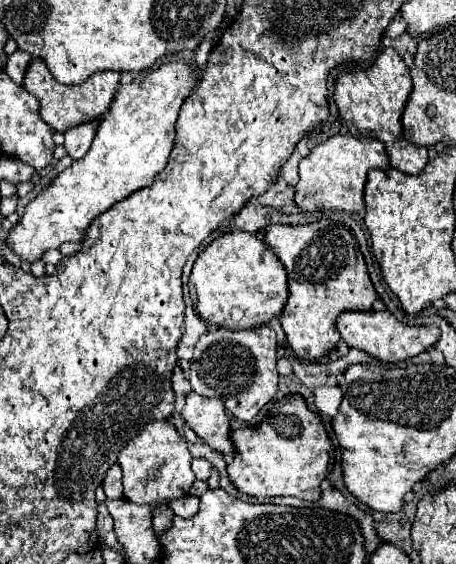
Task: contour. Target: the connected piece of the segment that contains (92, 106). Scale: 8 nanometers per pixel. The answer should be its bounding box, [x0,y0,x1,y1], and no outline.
[24,57,120,133]

